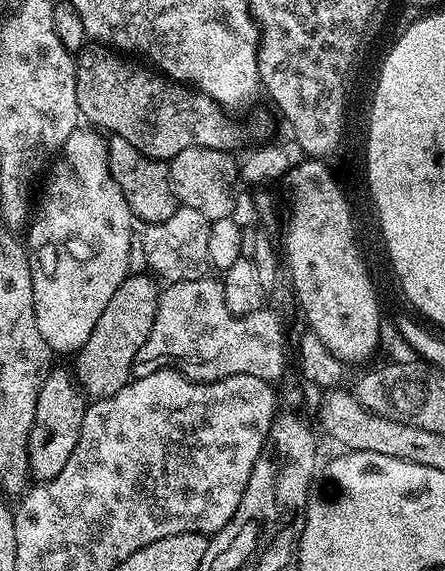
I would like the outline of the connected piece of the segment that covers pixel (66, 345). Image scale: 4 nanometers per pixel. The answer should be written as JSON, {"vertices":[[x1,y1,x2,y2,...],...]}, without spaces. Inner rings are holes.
{"vertices":[[113,230,115,240,103,242,105,246,105,270,85,270,83,274,89,276,87,282,63,282,67,276,77,278,77,270,71,270,71,274,65,274,67,270,61,270,55,282,41,282,37,280,37,297,34,298,34,317,37,318,37,330,41,333,41,338,49,343,52,353,69,354,78,353,83,348,85,342,92,334,93,326,97,324,97,319,113,298,118,286,130,273,129,264,131,262,131,243,134,243,135,232,121,232]]}

